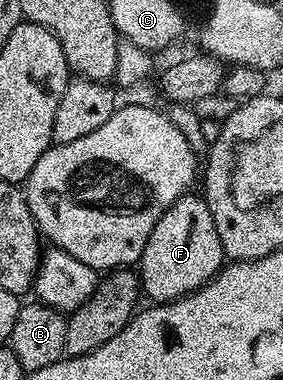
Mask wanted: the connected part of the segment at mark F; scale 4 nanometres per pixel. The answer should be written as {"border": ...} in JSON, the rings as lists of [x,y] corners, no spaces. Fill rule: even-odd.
{"border":[[[189,191],[184,196],[179,197],[174,204],[168,208],[162,215],[162,219],[158,219],[158,223],[154,227],[154,231],[150,231],[150,239],[146,243],[146,251],[142,251],[140,260],[138,262],[138,276],[140,279],[140,288],[145,298],[149,297],[149,302],[163,303],[165,301],[176,301],[179,297],[184,297],[188,293],[194,293],[212,280],[226,264],[226,258],[224,256],[224,248],[222,247],[222,239],[218,239],[218,227],[214,227],[214,215],[210,215],[210,207],[204,202],[203,196],[197,195],[195,192]]]}

